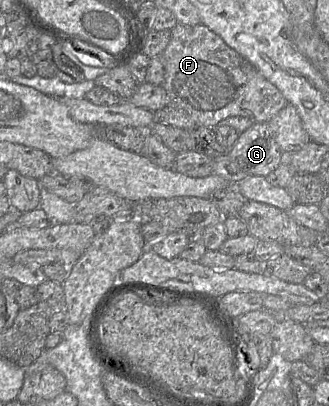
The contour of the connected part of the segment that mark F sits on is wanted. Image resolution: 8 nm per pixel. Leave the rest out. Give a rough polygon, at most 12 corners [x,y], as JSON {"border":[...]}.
{"border":[[207,26],[161,54],[169,104],[198,126],[268,123],[288,105]]}

